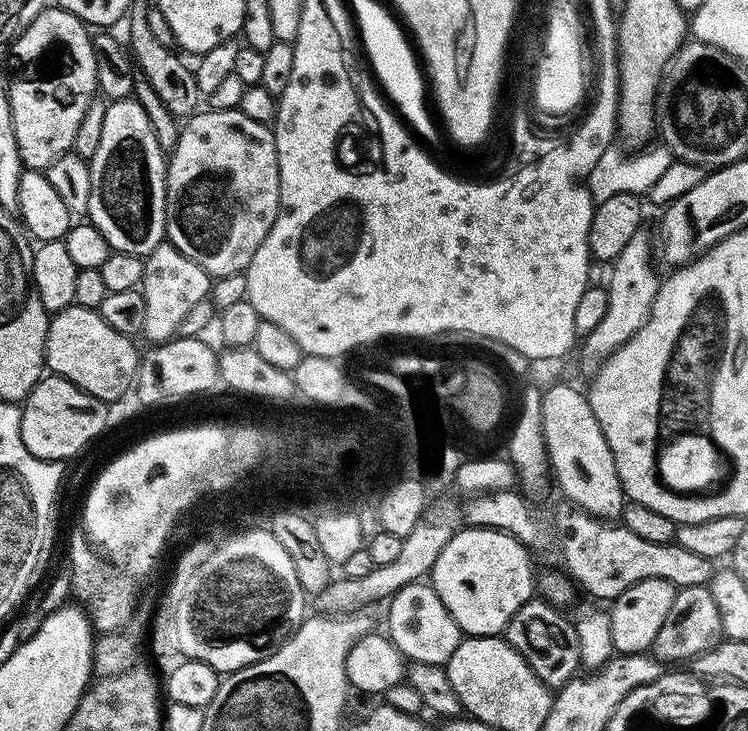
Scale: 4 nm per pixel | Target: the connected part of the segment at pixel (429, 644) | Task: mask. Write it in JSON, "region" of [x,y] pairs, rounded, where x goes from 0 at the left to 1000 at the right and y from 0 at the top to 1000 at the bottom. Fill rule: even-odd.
{"region":[[[555,796],[537,802],[537,807],[532,807],[517,822],[516,830],[519,830],[516,869],[535,891],[536,897],[552,908],[598,910],[607,889],[612,889],[618,866],[612,851],[607,851],[602,834],[591,829],[591,818],[586,818],[576,798]]]}

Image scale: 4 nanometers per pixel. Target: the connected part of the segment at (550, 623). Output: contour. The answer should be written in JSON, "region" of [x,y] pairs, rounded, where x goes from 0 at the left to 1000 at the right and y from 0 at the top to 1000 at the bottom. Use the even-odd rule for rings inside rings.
{"region":[[[713,818],[701,825],[682,845],[682,851],[671,866],[675,876],[719,922],[719,927],[734,944],[747,944],[757,933],[762,933],[766,925],[777,918],[774,900],[774,873],[770,866],[770,855],[763,847],[753,843],[745,828],[734,826],[726,818]]]}

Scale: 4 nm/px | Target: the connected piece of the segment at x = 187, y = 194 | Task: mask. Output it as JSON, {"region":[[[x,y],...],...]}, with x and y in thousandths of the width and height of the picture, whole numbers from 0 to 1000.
{"region":[[[320,148],[307,150],[267,150],[250,166],[251,170],[241,175],[241,187],[237,198],[223,215],[225,222],[225,280],[222,282],[222,328],[223,332],[231,334],[239,345],[249,347],[270,369],[277,372],[279,379],[293,380],[305,376],[318,376],[330,368],[333,358],[345,347],[345,337],[361,320],[366,304],[374,291],[374,234],[372,233],[372,205],[369,204],[369,187],[365,176],[357,168],[348,168],[330,160]]]}

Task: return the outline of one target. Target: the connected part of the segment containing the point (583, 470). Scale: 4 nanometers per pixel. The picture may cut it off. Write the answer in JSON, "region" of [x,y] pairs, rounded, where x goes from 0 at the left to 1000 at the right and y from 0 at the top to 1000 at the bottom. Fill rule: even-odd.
{"region":[[[743,525],[739,531],[726,532],[723,566],[727,573],[727,609],[733,617],[733,632],[741,662],[754,672],[755,685],[763,685],[770,694],[791,706],[824,709],[836,699],[837,680],[829,663],[826,643],[821,637],[821,621],[816,621],[816,610],[810,605],[810,594],[805,594],[805,583],[799,583],[799,572],[794,572],[794,561],[789,555],[785,540],[759,525]]]}

